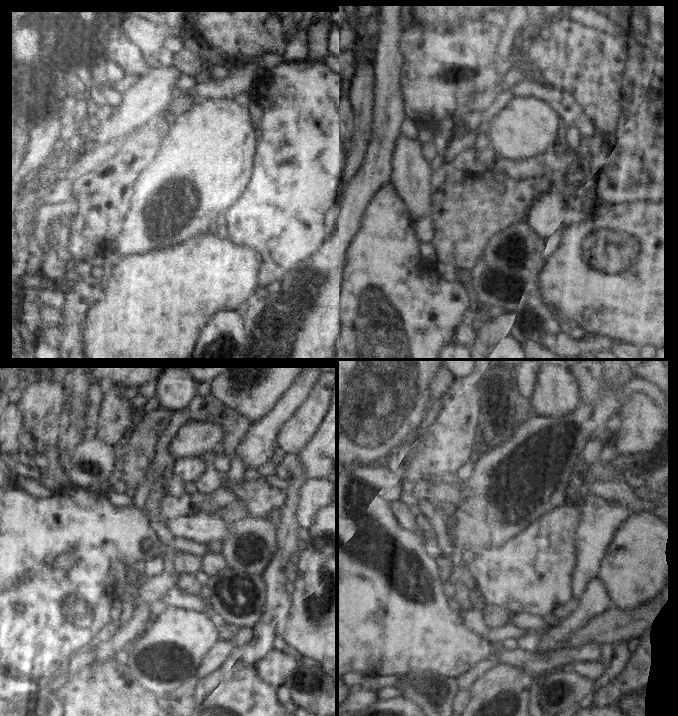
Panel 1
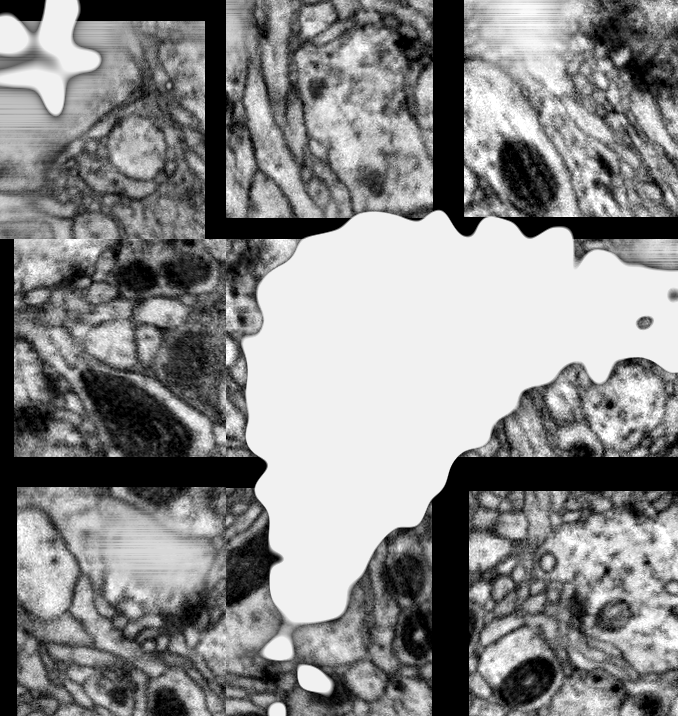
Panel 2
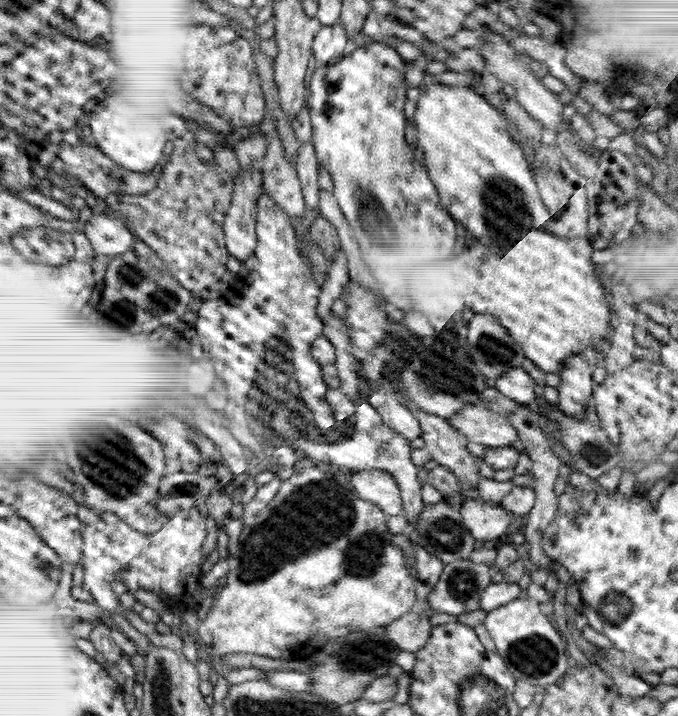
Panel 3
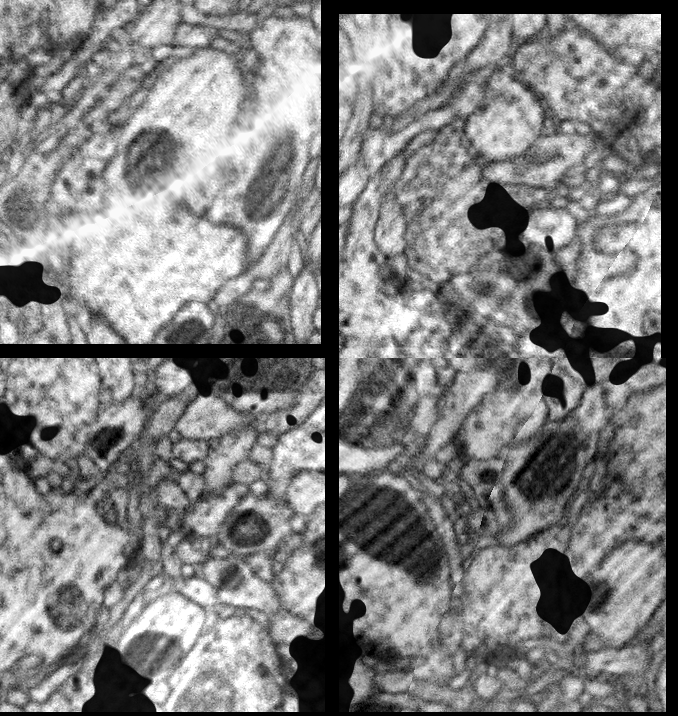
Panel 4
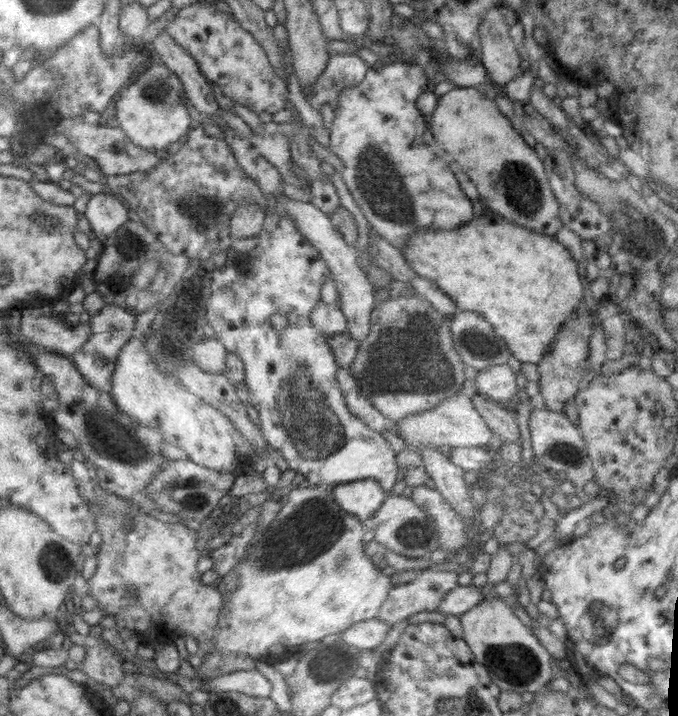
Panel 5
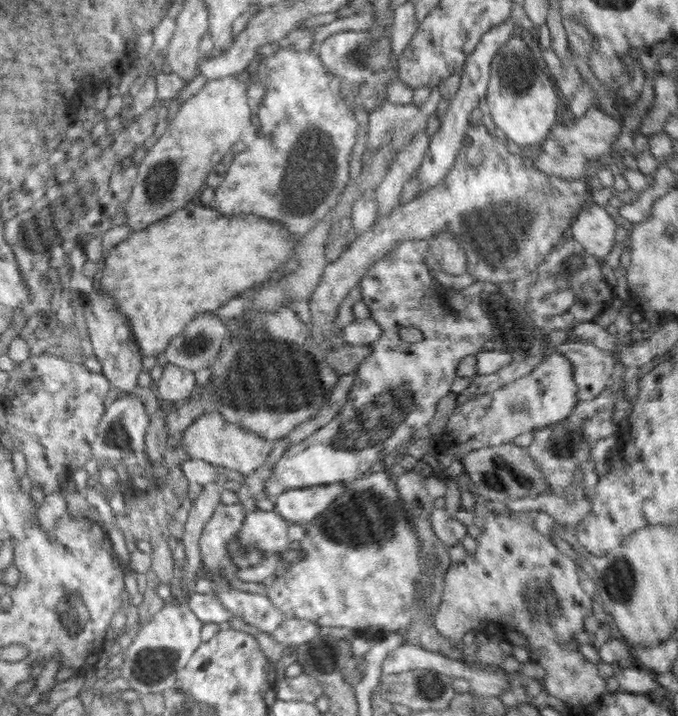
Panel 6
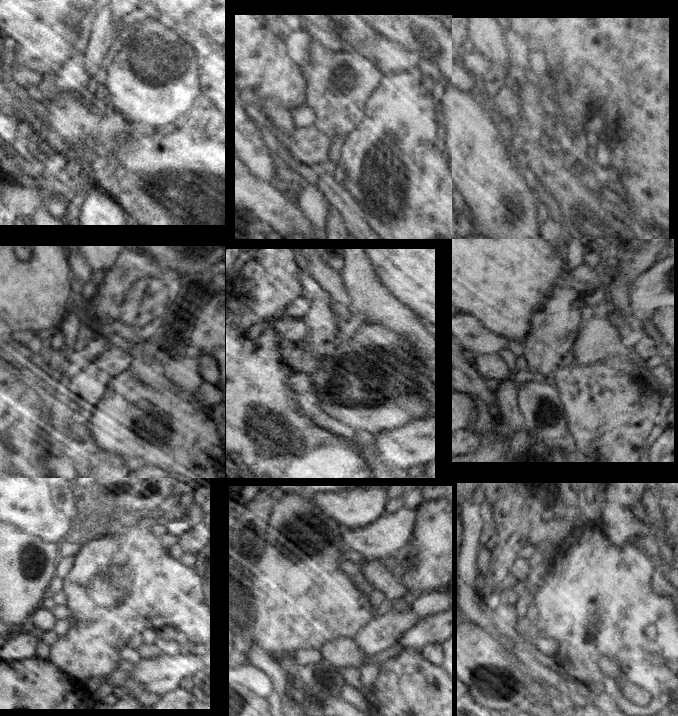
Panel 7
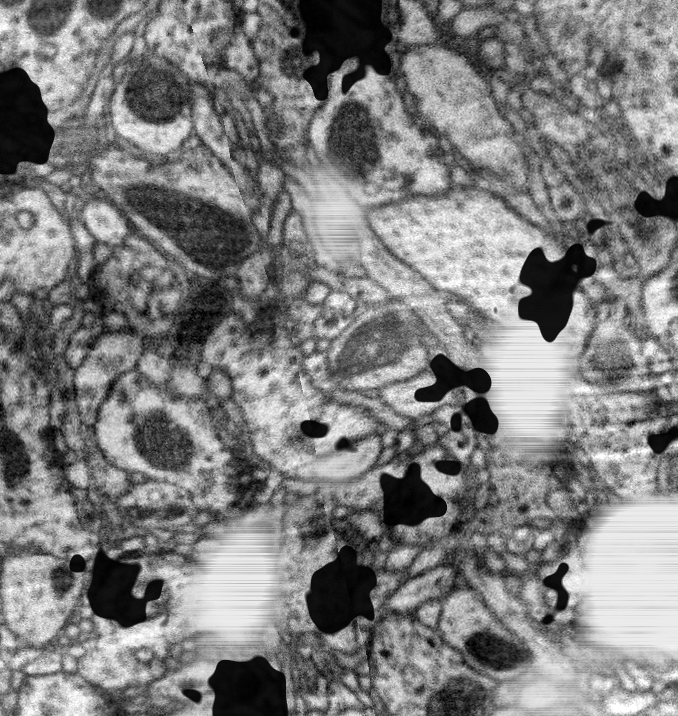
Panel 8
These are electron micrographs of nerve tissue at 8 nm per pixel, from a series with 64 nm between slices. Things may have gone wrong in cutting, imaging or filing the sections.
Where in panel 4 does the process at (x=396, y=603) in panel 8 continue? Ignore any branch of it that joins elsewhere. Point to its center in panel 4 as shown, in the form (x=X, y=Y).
(x=198, y=590)

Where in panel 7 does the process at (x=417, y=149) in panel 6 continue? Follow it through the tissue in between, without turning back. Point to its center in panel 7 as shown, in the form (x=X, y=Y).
(x=312, y=202)

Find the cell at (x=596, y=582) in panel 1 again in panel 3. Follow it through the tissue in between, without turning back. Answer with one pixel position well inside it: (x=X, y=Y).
(x=107, y=600)

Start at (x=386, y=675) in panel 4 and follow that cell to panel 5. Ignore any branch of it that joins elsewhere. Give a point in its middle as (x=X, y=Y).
(x=250, y=682)

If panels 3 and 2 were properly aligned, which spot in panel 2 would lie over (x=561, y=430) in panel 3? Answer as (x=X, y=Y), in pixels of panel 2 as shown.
(x=541, y=421)

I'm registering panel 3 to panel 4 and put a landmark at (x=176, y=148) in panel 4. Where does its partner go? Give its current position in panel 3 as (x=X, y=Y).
(x=481, y=190)

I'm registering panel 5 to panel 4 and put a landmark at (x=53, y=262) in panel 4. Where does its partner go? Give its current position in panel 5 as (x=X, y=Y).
(x=603, y=289)

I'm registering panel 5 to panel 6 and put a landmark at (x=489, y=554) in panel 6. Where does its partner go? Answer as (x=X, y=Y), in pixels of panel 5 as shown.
(x=183, y=569)

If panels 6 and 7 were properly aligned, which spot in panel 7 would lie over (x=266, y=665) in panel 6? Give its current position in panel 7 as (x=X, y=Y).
(x=377, y=689)

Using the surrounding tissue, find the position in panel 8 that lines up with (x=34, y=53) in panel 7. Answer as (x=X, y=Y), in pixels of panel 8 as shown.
(x=45, y=88)

